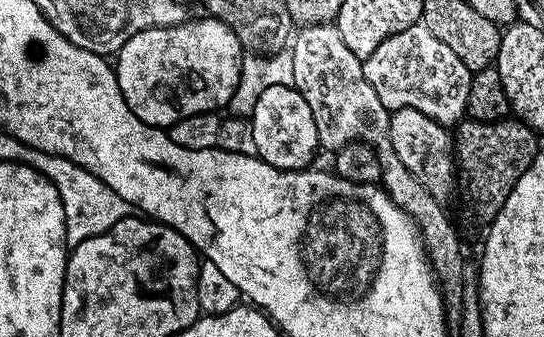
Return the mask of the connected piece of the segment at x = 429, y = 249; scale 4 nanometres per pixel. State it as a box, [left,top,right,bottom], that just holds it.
[290,23,465,318]

